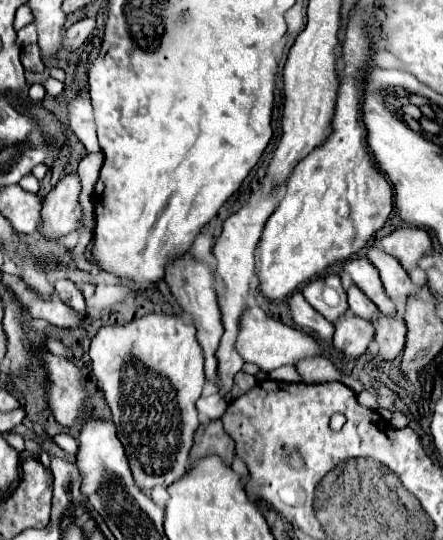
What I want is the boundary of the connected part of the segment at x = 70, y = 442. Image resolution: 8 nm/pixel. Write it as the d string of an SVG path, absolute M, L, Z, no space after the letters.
M61 433L61 435L55 435L53 441L55 441L67 455L75 455L75 453L77 453L77 441L75 441L71 435Z

